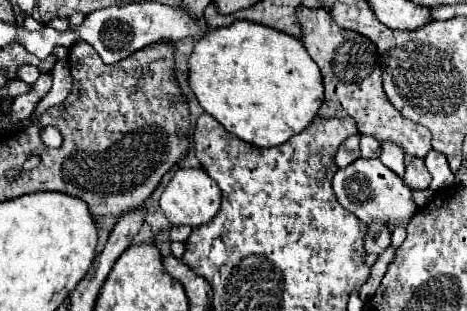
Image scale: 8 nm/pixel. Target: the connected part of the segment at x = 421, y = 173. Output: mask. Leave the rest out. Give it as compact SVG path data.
M415 157L409 165L407 165L407 171L403 175L405 183L413 189L427 189L429 183L431 183L431 175L423 163L421 157Z

